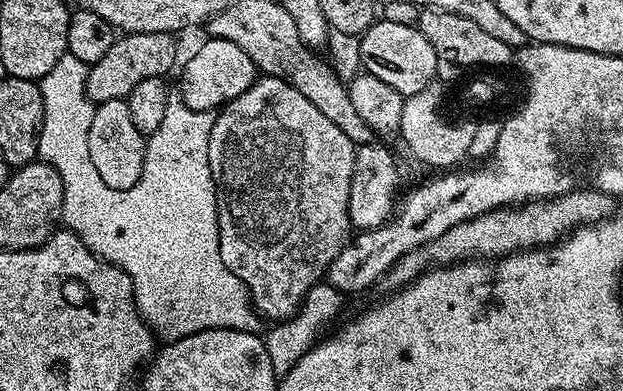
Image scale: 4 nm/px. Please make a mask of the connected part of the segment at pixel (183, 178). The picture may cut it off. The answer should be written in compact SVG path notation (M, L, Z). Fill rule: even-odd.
M65 53L44 78L38 79L43 97L38 157L61 176L62 225L76 234L96 256L120 266L127 273L133 284L135 307L156 339L164 343L175 342L202 330L240 330L259 334L264 329L264 319L251 303L251 293L245 284L225 268L219 251L219 209L215 181L209 168L209 136L213 132L215 114L210 110L189 108L178 93L168 93L165 120L161 120L161 128L146 139L140 179L127 191L114 191L101 180L89 156L89 128L96 103L87 94L88 69L77 56Z

